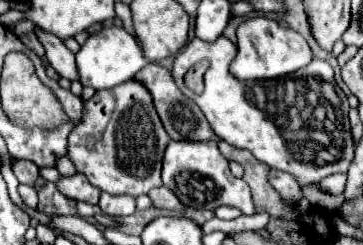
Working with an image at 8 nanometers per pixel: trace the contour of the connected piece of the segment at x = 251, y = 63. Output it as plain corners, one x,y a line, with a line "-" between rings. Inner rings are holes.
257,16
245,20
237,28
237,56
231,64
231,72
235,78
249,80
249,78
279,78
285,74
291,74
303,66
307,66
313,60
313,52
307,44
307,40
293,28
279,26
275,20

